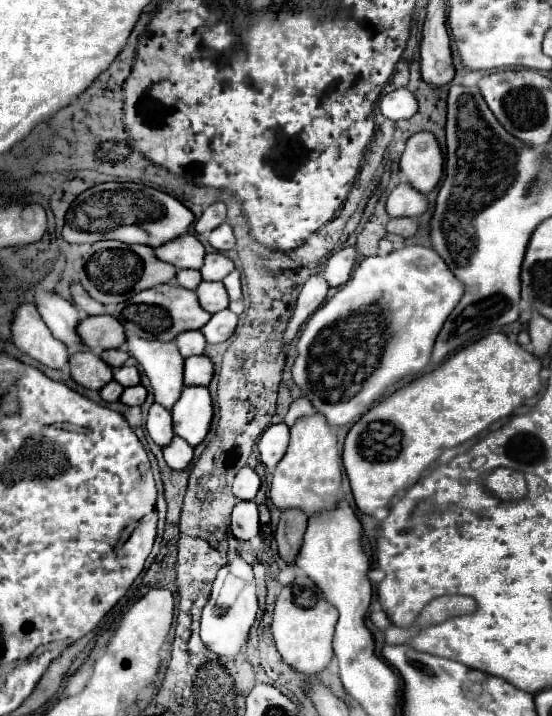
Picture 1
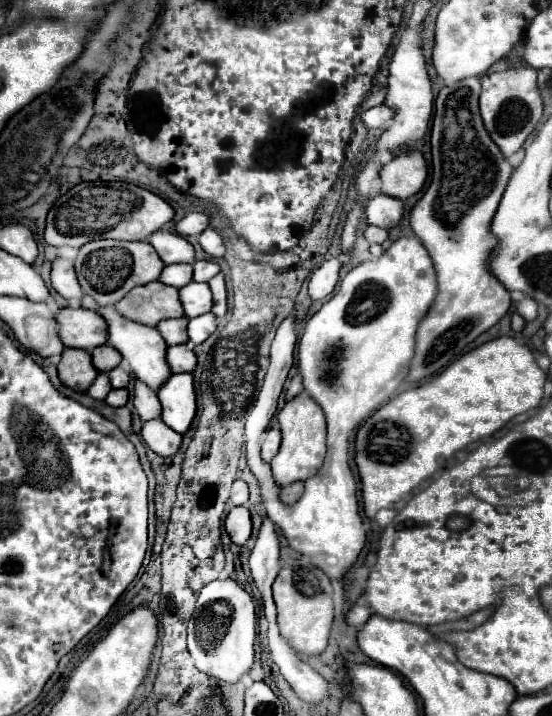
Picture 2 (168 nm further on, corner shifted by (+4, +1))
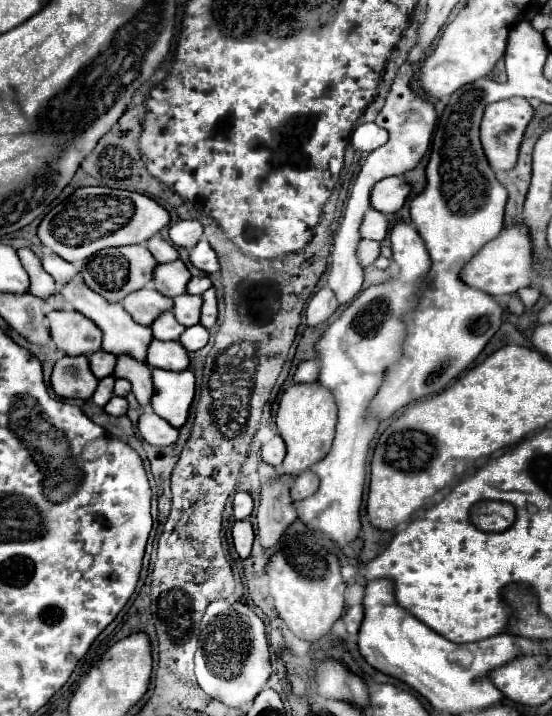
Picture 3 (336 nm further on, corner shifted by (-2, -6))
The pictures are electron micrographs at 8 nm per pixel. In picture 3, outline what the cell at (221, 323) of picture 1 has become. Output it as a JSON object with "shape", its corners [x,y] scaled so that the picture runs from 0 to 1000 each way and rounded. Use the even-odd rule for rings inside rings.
{"shape":[[[364,453],[346,455],[346,458],[335,458],[332,469],[324,469],[324,478],[332,480],[332,486],[339,492],[350,492],[350,489],[368,486],[375,480],[375,475],[379,475],[379,461],[368,458]]]}

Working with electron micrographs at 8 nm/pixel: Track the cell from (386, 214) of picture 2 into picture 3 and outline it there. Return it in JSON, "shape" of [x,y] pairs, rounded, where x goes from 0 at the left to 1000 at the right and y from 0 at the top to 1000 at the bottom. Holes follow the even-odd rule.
{"shape":[[[668,293],[665,302],[658,302],[658,313],[654,313],[650,324],[654,324],[654,332],[665,332],[665,335],[679,335],[679,338],[697,335],[697,330],[705,324],[701,302],[683,293]]]}

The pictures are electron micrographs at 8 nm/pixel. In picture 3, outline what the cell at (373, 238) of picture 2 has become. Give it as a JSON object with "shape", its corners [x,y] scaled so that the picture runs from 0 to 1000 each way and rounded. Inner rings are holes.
{"shape":[[[654,335],[650,346],[647,346],[647,360],[650,360],[650,369],[654,369],[658,374],[672,372],[672,369],[683,363],[683,358],[687,358],[687,344],[690,344],[687,338]]]}

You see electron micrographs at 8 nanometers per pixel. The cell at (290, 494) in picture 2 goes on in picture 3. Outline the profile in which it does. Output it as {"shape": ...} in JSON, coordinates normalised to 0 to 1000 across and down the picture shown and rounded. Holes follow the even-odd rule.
{"shape":[[[563,656],[545,659],[538,665],[538,670],[534,670],[534,679],[527,684],[527,693],[531,693],[531,698],[553,698],[556,693],[563,693],[571,687],[574,679],[578,679],[578,668]]]}

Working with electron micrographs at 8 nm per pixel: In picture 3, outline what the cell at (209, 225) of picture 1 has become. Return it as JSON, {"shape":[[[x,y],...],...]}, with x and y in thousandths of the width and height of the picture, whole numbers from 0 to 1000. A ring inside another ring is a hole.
{"shape":[[[324,307],[306,318],[306,335],[317,344],[346,349],[368,330],[368,316],[361,307]]]}

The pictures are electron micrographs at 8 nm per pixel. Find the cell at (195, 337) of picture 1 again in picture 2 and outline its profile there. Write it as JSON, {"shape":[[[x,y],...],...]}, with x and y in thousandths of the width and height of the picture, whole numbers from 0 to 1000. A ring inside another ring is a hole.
{"shape":[[[303,446],[292,448],[284,454],[284,462],[295,468],[295,473],[303,476],[303,482],[328,482],[328,479],[342,479],[339,471],[339,446]]]}

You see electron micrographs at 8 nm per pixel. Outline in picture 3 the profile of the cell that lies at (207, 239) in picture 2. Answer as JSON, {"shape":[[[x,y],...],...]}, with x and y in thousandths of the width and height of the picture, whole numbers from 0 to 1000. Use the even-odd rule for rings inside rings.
{"shape":[[[364,335],[353,346],[346,346],[342,363],[346,363],[346,369],[350,369],[357,377],[364,377],[364,380],[371,380],[371,383],[386,383],[386,380],[397,377],[393,355],[389,355],[389,349],[382,349],[382,344],[375,341],[375,335]]]}

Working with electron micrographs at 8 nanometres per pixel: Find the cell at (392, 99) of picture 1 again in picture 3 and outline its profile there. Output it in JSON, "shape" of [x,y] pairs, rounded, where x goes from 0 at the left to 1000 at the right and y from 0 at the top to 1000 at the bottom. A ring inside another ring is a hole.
{"shape":[[[676,170],[647,176],[639,190],[636,190],[636,204],[658,218],[683,209],[697,198],[701,198],[701,184],[694,179],[687,179],[683,173],[676,173]]]}

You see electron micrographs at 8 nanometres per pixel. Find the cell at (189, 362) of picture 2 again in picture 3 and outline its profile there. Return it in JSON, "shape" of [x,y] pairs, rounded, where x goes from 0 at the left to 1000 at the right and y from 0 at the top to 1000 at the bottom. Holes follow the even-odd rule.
{"shape":[[[274,475],[270,486],[266,486],[266,508],[274,514],[299,514],[299,517],[335,517],[342,511],[342,497],[339,489],[313,475]]]}

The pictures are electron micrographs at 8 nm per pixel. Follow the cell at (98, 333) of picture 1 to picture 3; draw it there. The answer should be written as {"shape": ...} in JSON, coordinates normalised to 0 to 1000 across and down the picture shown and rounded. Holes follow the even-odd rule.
{"shape":[[[89,436],[92,475],[125,497],[161,497],[183,486],[179,458],[147,436]]]}

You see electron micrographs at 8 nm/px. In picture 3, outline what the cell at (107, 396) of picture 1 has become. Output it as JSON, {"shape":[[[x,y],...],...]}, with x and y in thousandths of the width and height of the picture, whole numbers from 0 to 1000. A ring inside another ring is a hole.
{"shape":[[[190,525],[187,531],[179,531],[179,539],[165,556],[176,567],[190,567],[194,559],[205,553],[205,534],[208,534],[208,525]]]}

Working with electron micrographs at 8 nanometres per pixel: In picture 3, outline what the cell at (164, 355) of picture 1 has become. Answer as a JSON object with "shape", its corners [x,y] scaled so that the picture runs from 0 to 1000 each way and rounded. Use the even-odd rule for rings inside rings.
{"shape":[[[143,383],[136,385],[136,391],[125,391],[121,397],[111,397],[107,408],[111,408],[111,413],[114,413],[118,419],[129,422],[129,427],[132,427],[139,436],[147,436],[147,439],[158,441],[161,447],[168,447],[168,450],[176,453],[176,458],[187,464],[183,489],[201,492],[201,494],[208,494],[208,497],[216,497],[216,494],[237,494],[241,500],[263,506],[266,480],[270,480],[274,472],[277,472],[270,455],[248,453],[248,450],[219,430],[219,425],[201,425],[197,419],[187,419],[187,413],[179,413],[176,408],[165,408],[165,402],[158,402],[158,397],[150,397],[150,388],[147,388]]]}

